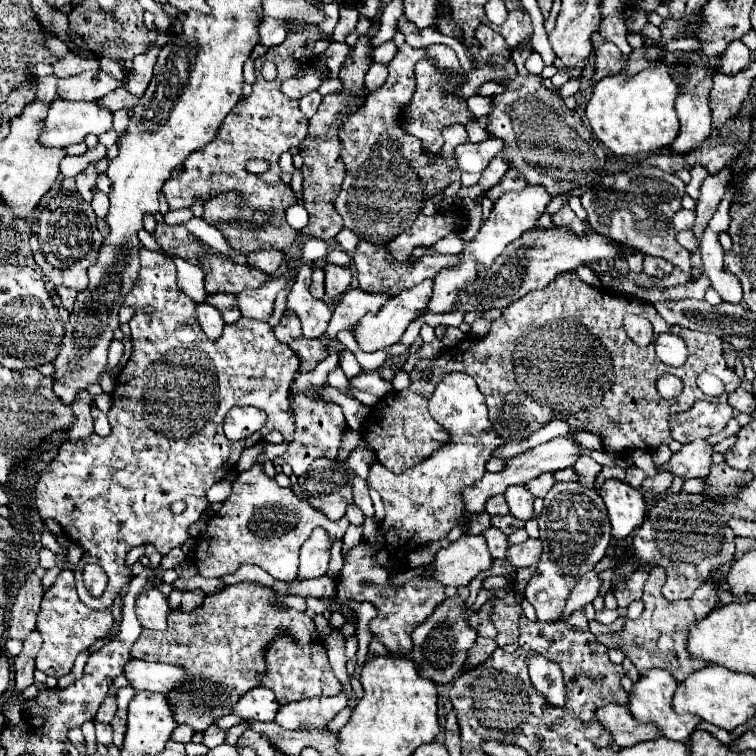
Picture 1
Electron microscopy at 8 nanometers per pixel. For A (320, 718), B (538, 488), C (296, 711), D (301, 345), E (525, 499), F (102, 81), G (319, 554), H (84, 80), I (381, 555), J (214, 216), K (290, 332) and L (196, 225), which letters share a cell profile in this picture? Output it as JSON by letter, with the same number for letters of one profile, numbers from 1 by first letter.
{"A":1,"B":2,"C":1,"D":3,"E":4,"F":5,"G":6,"H":5,"I":7,"J":8,"K":9,"L":10}

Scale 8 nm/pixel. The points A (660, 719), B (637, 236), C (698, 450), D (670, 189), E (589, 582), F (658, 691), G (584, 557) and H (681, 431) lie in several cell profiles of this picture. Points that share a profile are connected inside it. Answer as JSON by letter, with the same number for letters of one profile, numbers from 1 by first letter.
{"A":1,"B":2,"C":3,"D":2,"E":4,"F":1,"G":5,"H":6}

